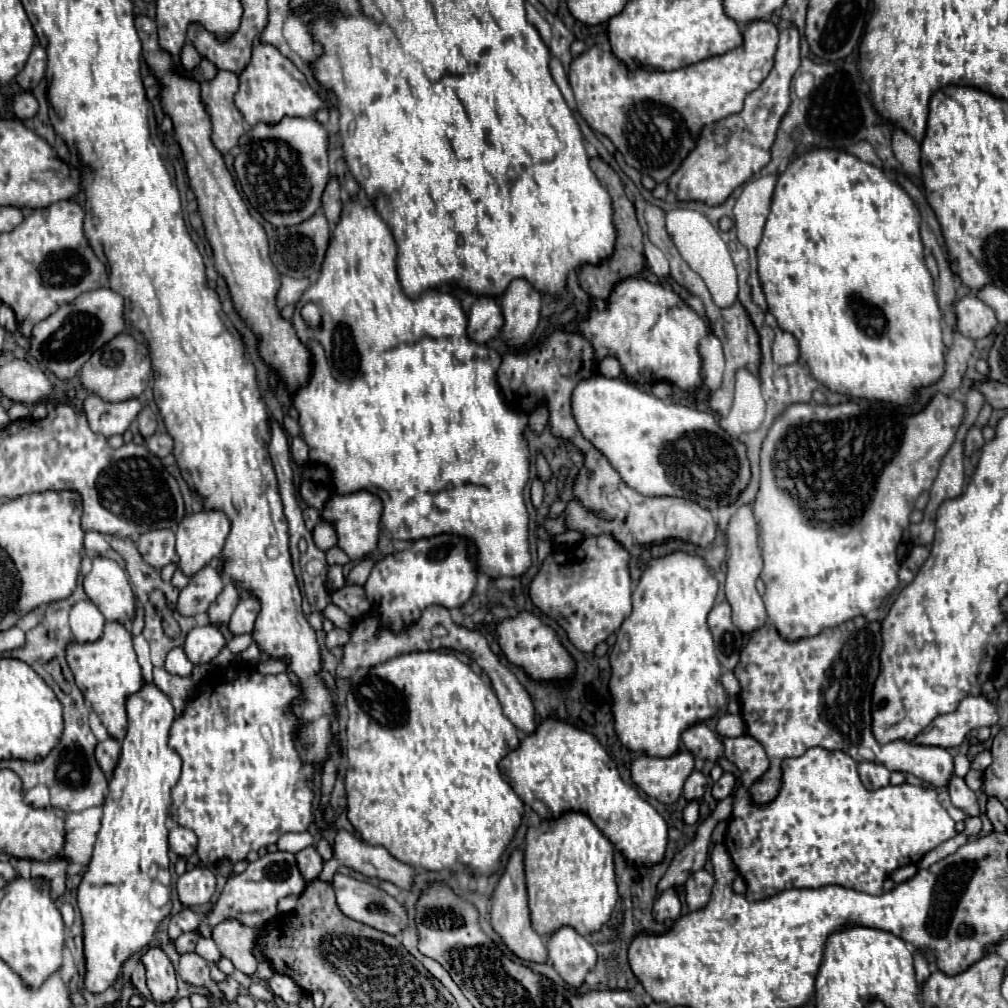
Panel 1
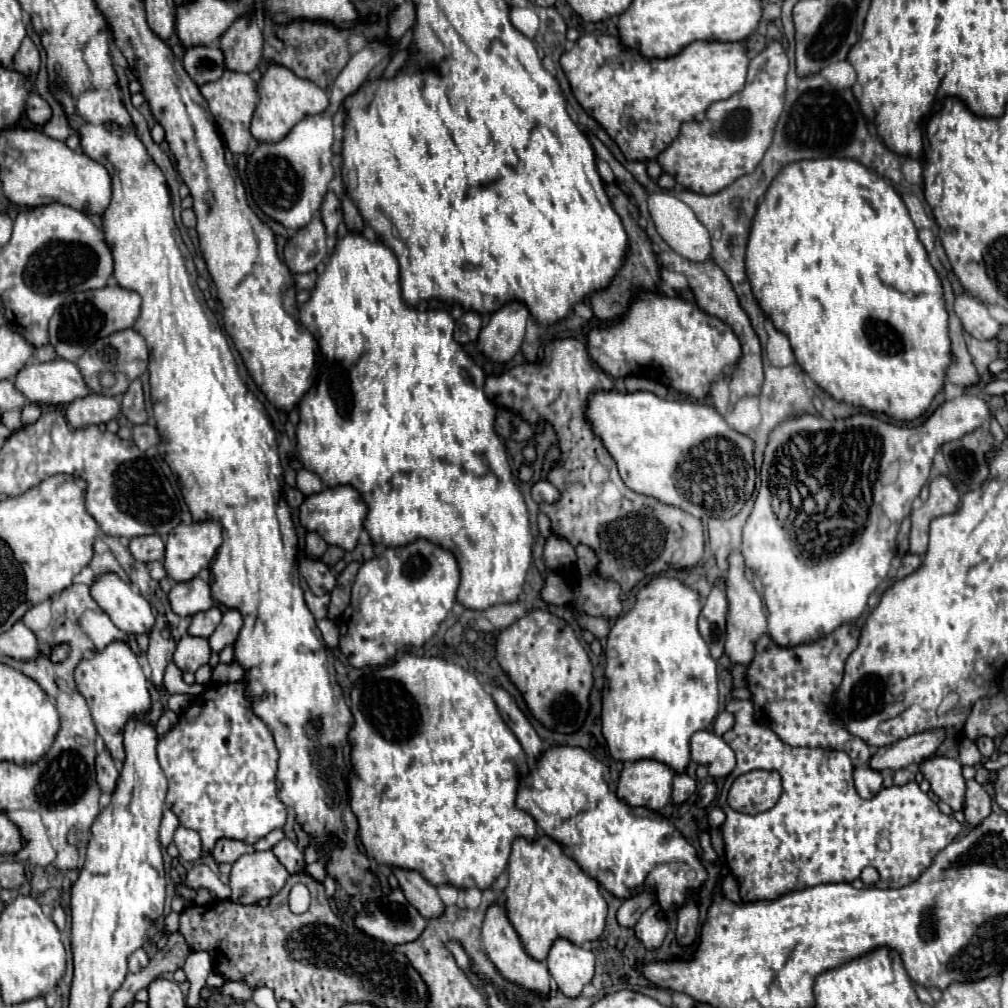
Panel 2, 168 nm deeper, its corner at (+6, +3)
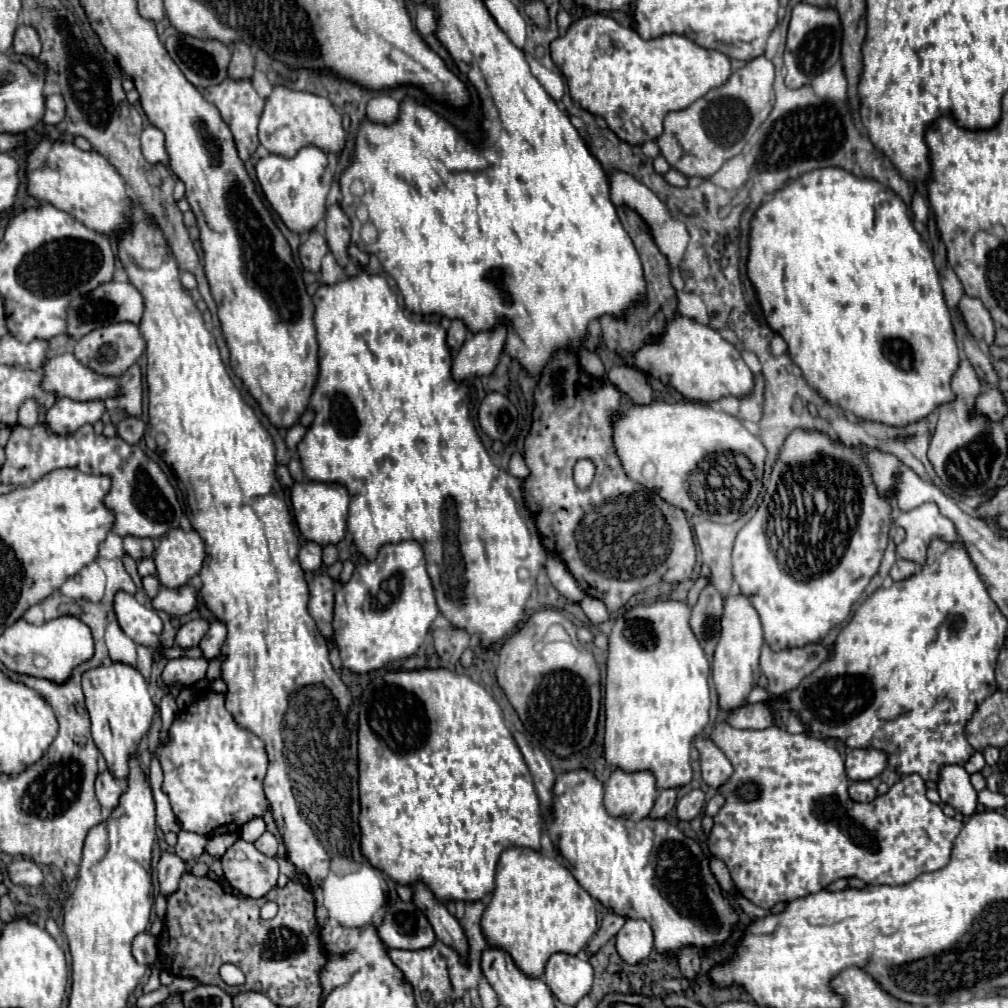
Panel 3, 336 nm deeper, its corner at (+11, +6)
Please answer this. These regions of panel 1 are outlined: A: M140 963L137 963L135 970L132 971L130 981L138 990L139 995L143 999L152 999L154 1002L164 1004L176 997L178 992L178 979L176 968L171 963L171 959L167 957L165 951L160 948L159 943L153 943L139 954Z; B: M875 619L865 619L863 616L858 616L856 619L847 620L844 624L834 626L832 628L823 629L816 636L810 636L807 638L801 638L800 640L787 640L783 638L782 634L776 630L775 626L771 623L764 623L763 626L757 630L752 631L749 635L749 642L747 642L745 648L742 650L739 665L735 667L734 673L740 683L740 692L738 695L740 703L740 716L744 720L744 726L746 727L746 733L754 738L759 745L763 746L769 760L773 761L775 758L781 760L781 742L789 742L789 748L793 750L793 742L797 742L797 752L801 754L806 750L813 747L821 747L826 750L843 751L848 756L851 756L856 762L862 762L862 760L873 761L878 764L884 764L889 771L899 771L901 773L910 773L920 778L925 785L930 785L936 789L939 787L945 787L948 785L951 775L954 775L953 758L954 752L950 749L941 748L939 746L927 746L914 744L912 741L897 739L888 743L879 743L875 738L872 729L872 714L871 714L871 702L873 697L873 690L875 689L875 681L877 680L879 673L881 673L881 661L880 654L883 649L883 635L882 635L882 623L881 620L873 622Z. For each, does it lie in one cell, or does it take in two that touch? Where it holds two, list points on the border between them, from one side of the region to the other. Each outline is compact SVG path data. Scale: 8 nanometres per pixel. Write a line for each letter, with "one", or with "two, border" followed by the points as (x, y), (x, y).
A: two, border (140, 962), (145, 970), (145, 985), (151, 997)
B: one

